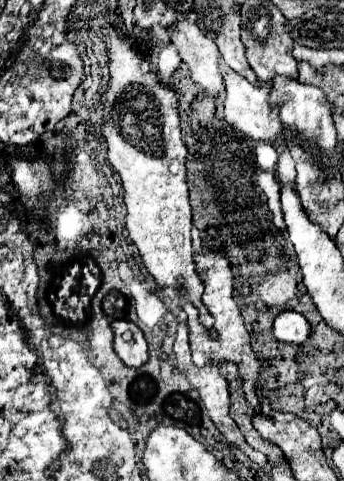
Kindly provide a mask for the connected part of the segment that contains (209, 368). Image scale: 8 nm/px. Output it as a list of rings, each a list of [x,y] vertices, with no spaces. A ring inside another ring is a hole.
[[[180,323],[178,325],[178,333],[176,333],[176,343],[174,343],[174,353],[176,353],[176,359],[178,359],[178,369],[180,369],[180,373],[184,373],[186,375],[186,379],[190,381],[190,385],[200,393],[200,397],[202,397],[202,401],[204,401],[204,405],[206,405],[206,409],[208,409],[208,413],[210,413],[210,419],[214,421],[214,425],[220,429],[220,433],[226,437],[226,441],[230,441],[230,443],[234,443],[238,449],[242,449],[254,463],[258,463],[258,465],[266,465],[266,455],[264,453],[260,453],[260,451],[256,451],[256,449],[252,449],[248,443],[246,443],[246,439],[244,439],[244,435],[240,433],[240,429],[238,429],[238,425],[234,423],[234,419],[230,417],[230,413],[228,413],[228,409],[230,409],[230,399],[228,399],[228,381],[226,381],[226,377],[220,373],[220,365],[218,363],[206,363],[204,367],[196,367],[194,365],[194,361],[192,361],[192,357],[190,357],[190,345],[188,345],[188,327],[186,327],[186,323]]]

